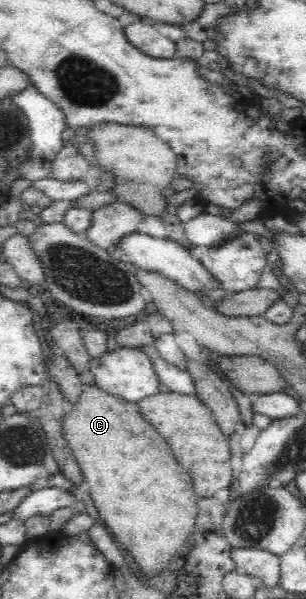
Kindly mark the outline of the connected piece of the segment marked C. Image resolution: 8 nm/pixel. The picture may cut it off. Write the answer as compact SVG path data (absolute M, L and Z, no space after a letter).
M96 384L83 386L78 399L77 404L68 406L67 411L63 415L62 432L64 433L69 448L71 448L73 455L75 455L75 458L78 460L77 463L79 463L84 479L87 480L87 484L90 486L90 495L95 508L97 508L100 514L100 522L106 525L119 547L126 552L128 557L135 560L137 567L141 569L143 574L147 574L147 576L159 574L161 570L166 568L171 557L185 546L186 540L194 529L197 506L195 506L195 494L193 494L193 486L191 486L192 478L181 468L181 464L173 458L171 448L169 448L167 442L161 438L161 434L157 432L157 429L155 429L149 421L145 420L137 403L125 402L123 398L103 391L103 389L99 388Z

